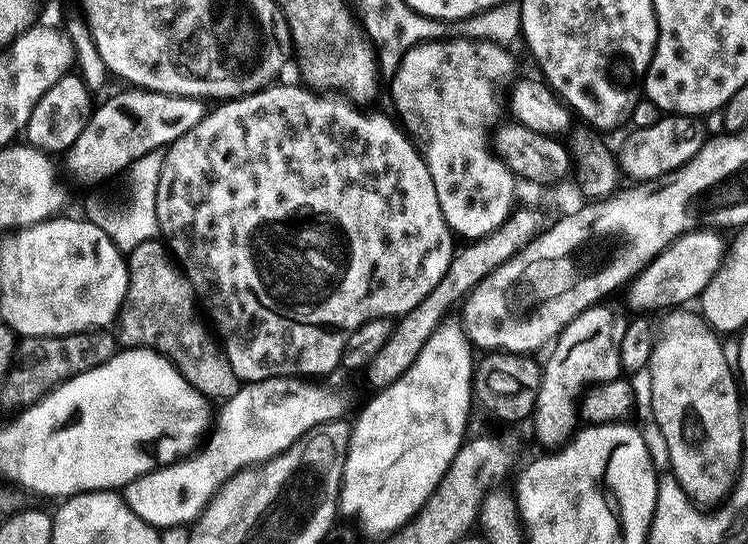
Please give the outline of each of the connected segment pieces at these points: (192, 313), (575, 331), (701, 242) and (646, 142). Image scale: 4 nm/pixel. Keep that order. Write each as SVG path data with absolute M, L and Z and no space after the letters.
M159 239L147 240L127 253L126 263L128 289L120 305L120 315L114 321L117 345L124 350L148 348L166 357L205 401L229 400L241 388L242 382L232 373L230 362L224 357L224 349L209 325L196 317L196 292L187 276L174 263L167 247Z
M604 302L592 305L573 318L556 337L548 354L548 361L542 364L534 421L536 436L542 443L560 446L577 431L578 393L589 386L617 379L622 372L616 360L620 351L612 348L612 316L604 312Z
M704 231L685 232L667 248L663 248L637 275L637 282L644 284L646 307L672 310L677 306L687 305L684 303L687 300L695 301L701 290L710 282L710 278L714 278L726 257L726 240L724 244L719 231L716 231L717 233Z
M664 114L652 126L645 129L629 131L624 145L618 151L618 168L632 179L632 182L656 182L681 168L694 154L698 154L706 133L699 128L697 121L691 116Z

